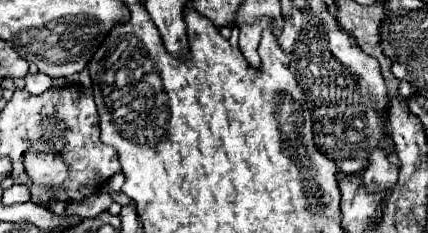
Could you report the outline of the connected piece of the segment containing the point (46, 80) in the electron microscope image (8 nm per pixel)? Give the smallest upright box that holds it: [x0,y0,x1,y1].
[25,74,53,94]

